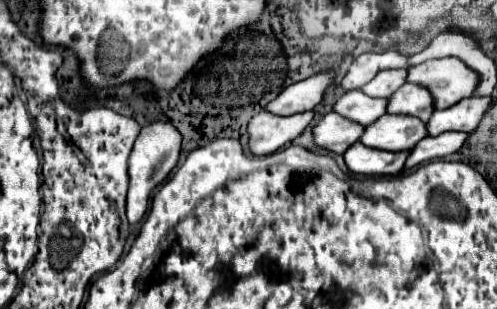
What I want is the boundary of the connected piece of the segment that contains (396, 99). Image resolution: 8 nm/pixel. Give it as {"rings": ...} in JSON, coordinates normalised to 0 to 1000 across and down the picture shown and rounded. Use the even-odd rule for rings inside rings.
{"rings":[[[811,272],[795,304],[787,304],[779,337],[779,369],[807,369],[807,375],[831,375],[847,395],[859,395],[871,362],[871,324],[867,304],[839,272]]]}

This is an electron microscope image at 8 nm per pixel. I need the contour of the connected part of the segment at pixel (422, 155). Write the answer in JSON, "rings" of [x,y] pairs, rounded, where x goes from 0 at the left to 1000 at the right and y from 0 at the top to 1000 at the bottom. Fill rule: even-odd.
{"rings":[[[899,427],[899,434],[883,434],[875,447],[863,440],[863,447],[843,453],[819,505],[815,550],[835,544],[851,524],[867,524],[867,518],[879,518],[879,511],[895,511],[903,498],[915,498],[932,472],[936,447],[940,447],[936,427]]]}

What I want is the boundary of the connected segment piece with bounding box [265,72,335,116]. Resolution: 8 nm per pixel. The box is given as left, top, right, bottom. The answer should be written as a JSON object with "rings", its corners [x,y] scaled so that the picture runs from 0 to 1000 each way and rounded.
{"rings":[[[642,233],[618,259],[594,265],[577,278],[553,324],[545,324],[533,343],[533,356],[541,369],[565,369],[565,375],[630,356],[650,324],[650,298],[670,265],[670,246],[674,246],[670,233]]]}

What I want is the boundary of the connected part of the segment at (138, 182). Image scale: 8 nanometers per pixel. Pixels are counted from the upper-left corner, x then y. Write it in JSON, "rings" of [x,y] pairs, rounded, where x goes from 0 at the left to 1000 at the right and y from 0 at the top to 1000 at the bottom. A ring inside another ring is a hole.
{"rings":[[[308,395],[284,414],[268,485],[260,498],[260,628],[256,628],[256,706],[260,725],[276,725],[300,667],[300,634],[316,595],[324,595],[360,518],[364,434],[340,395]]]}

